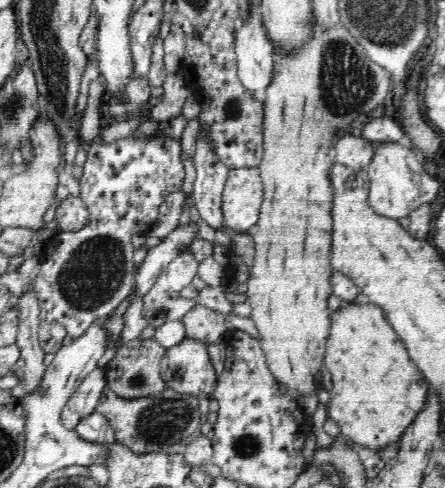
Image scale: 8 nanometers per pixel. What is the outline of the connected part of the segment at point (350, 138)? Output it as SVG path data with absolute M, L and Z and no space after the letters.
M351 133L337 137L334 149L335 162L351 169L365 169L374 159L374 146L362 136Z

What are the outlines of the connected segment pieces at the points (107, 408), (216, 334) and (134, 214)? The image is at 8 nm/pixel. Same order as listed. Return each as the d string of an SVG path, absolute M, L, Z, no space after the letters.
M108 386L96 394L96 410L103 414L114 431L115 442L132 449L136 453L154 453L157 449L176 444L199 431L199 397L179 393L177 390L164 389L142 398L126 399L118 397Z
M196 302L182 316L182 321L186 327L186 336L201 340L207 346L220 345L228 332L224 314Z
M128 136L112 144L105 144L97 137L86 150L88 156L79 179L79 197L89 210L89 222L80 230L56 233L42 243L40 252L42 261L35 278L34 291L39 303L38 340L45 354L56 353L61 346L80 338L94 321L109 316L128 298L134 282L132 236L148 234L158 218L160 204L166 200L166 196L182 188L186 176L181 142L171 137L136 139Z

